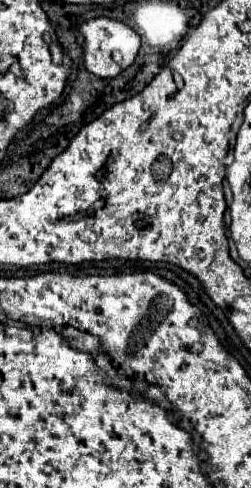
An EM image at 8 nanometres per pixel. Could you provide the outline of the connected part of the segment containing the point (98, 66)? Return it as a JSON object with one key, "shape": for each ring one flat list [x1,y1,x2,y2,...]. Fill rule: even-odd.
{"shape":[[93,18,79,26,79,32,85,40,83,44,83,64,85,70,95,74,97,78,109,80,115,78,119,72,123,72,127,66,133,64,137,50,141,46,141,38,135,30,131,30,127,24,113,20,113,18]]}

